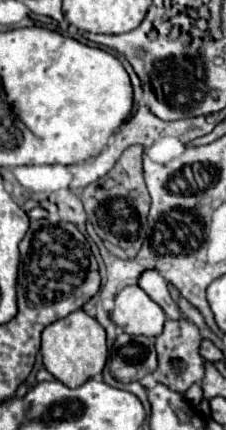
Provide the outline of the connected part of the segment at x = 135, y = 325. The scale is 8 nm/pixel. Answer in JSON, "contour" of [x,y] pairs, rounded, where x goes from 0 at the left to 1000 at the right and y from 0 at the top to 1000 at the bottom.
{"contour":[[[562,663],[509,686],[491,747],[571,779],[695,784],[721,770],[730,728],[615,663]]]}

